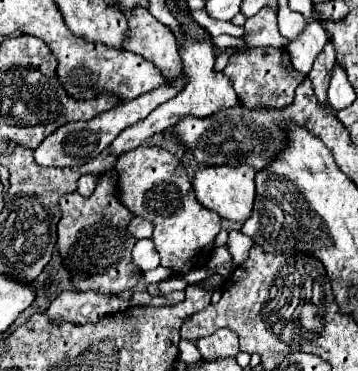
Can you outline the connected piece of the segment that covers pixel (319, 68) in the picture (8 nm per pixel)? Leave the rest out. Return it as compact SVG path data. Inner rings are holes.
M328 42L324 52L316 58L314 62L314 68L312 72L308 74L308 78L312 80L312 86L314 86L314 92L316 92L316 98L326 106L328 100L326 100L326 90L328 90L328 78L332 74L332 66L336 62L336 52L334 52L334 46Z

